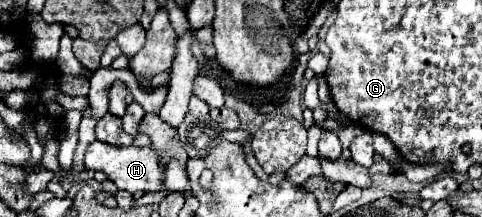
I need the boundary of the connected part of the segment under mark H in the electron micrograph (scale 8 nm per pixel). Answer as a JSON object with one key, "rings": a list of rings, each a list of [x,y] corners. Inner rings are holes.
{"rings":[[[92,141],[88,147],[86,147],[86,157],[84,157],[84,165],[86,169],[92,169],[92,171],[104,171],[108,175],[110,181],[116,183],[118,189],[124,189],[124,191],[138,191],[138,193],[154,193],[154,191],[160,191],[164,185],[162,185],[162,179],[164,179],[164,173],[160,169],[160,155],[152,149],[152,147],[144,147],[144,149],[138,149],[138,147],[124,147],[124,149],[116,149],[114,145],[104,145],[100,141]]]}

